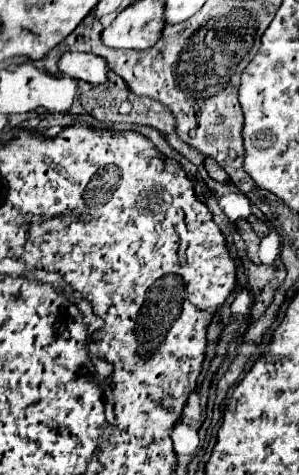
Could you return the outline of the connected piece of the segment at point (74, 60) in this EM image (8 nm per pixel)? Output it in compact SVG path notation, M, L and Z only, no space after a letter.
M64 53L58 61L58 67L64 75L78 79L78 81L88 81L88 83L104 83L108 79L108 63L104 57L92 55L92 53Z

